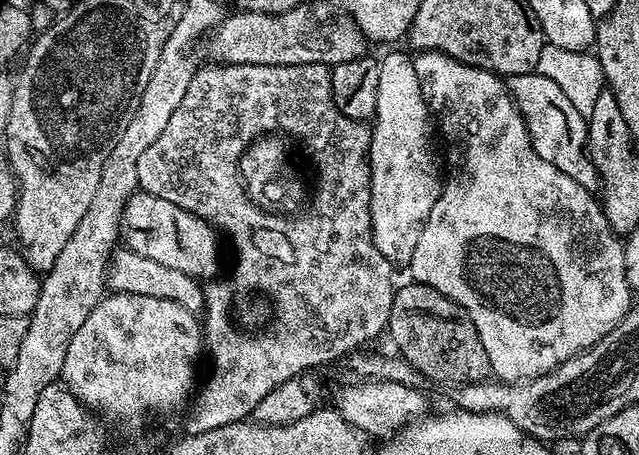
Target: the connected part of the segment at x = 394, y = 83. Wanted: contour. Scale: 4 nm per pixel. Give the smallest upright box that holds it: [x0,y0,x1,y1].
[368,54,442,264]

